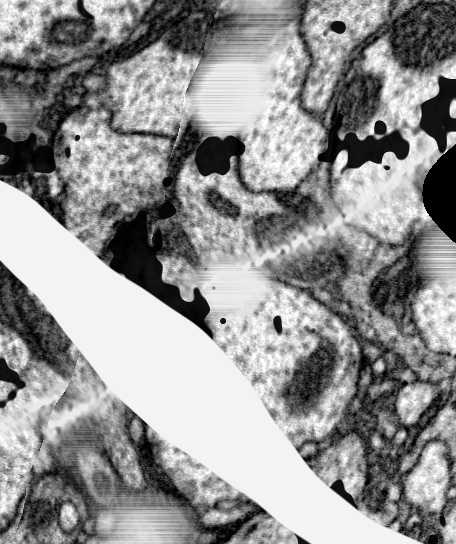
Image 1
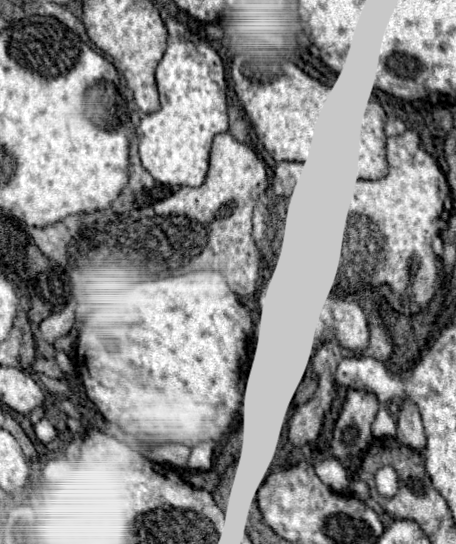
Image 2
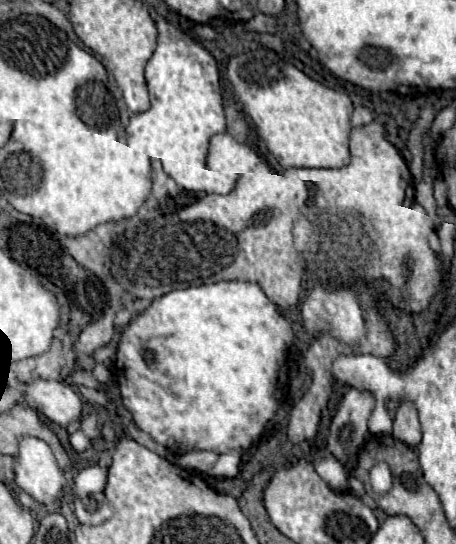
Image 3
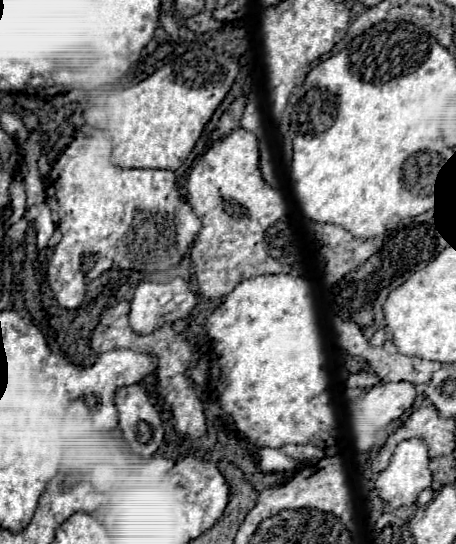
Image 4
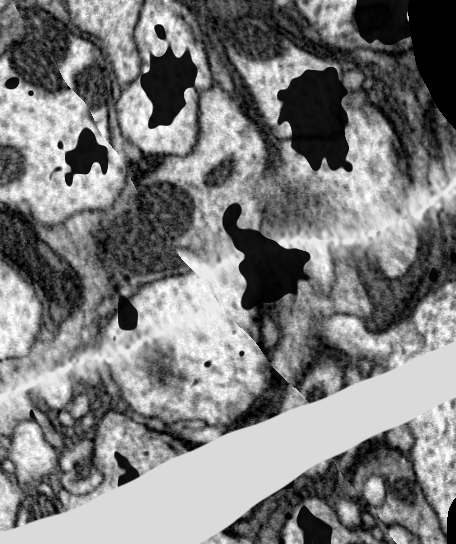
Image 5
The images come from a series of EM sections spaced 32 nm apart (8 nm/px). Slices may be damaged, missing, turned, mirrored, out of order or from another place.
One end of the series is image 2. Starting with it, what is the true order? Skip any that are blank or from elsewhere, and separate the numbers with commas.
2, 3, 4, 5, 1

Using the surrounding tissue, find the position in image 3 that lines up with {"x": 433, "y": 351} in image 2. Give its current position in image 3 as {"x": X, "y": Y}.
{"x": 435, "y": 349}

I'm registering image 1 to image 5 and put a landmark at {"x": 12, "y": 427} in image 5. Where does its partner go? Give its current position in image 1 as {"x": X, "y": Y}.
{"x": 451, "y": 447}

